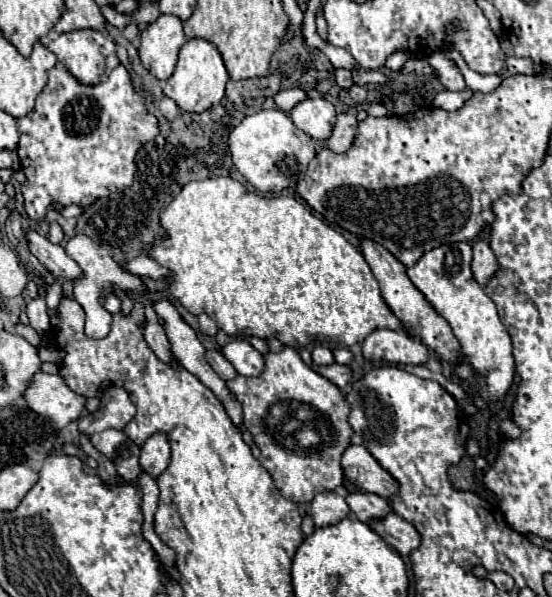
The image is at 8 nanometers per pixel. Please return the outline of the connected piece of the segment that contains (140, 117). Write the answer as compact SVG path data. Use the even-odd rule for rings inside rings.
M57 63L51 73L45 89L35 99L35 109L27 117L17 119L19 125L19 159L21 169L27 175L27 181L21 185L25 199L25 213L33 221L41 221L47 215L47 207L55 201L61 205L91 205L97 199L109 197L115 191L123 191L133 183L135 175L135 155L137 151L153 141L159 133L157 117L147 109L145 99L135 91L133 79L123 65L111 71L105 83L87 87L81 85L61 63Z

